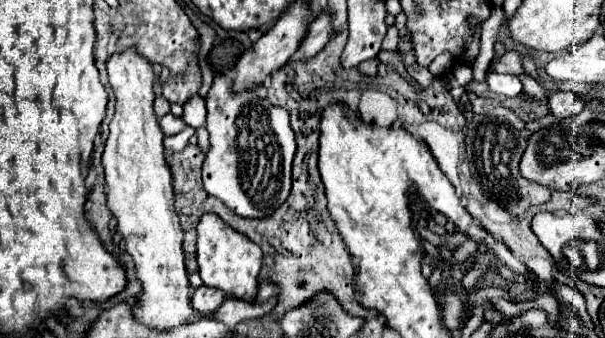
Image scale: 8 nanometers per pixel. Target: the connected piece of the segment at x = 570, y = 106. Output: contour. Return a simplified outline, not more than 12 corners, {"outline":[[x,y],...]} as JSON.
{"outline":[[570,91],[550,93],[558,121],[576,117],[584,101]]}

